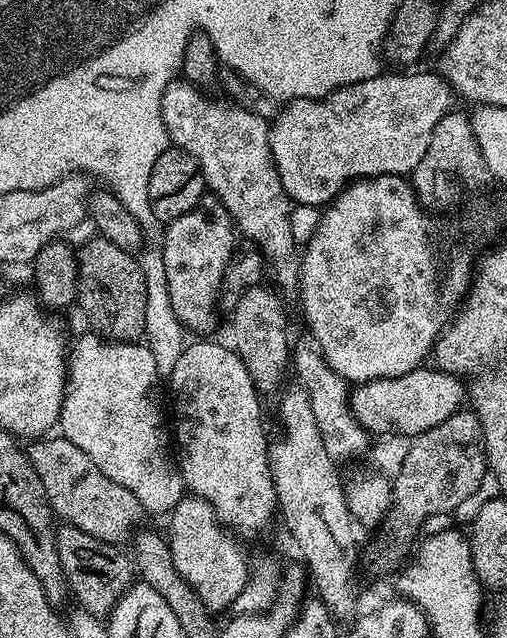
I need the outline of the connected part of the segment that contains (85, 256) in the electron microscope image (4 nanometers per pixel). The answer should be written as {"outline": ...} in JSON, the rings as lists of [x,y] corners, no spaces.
{"outline":[[[94,237],[83,248],[77,251],[79,266],[79,287],[77,307],[83,310],[87,323],[94,334],[110,339],[112,343],[137,343],[146,336],[145,329],[145,297],[147,286],[143,276],[140,260],[130,250],[119,248],[111,240]]]}

